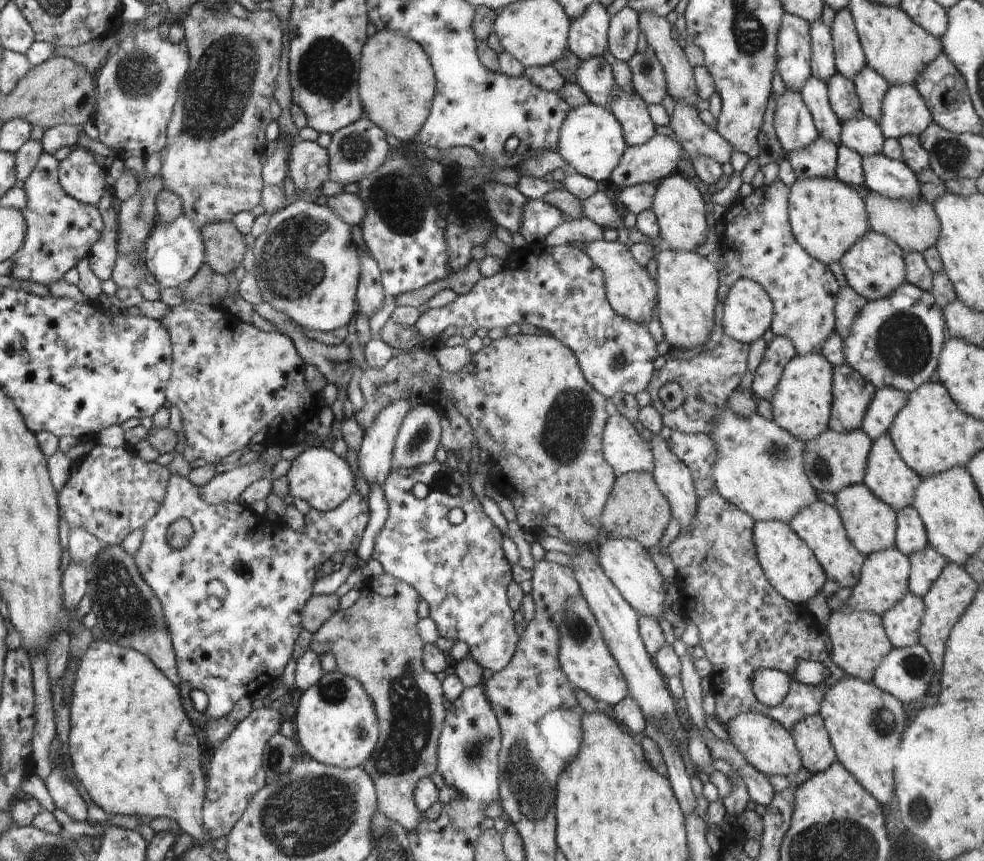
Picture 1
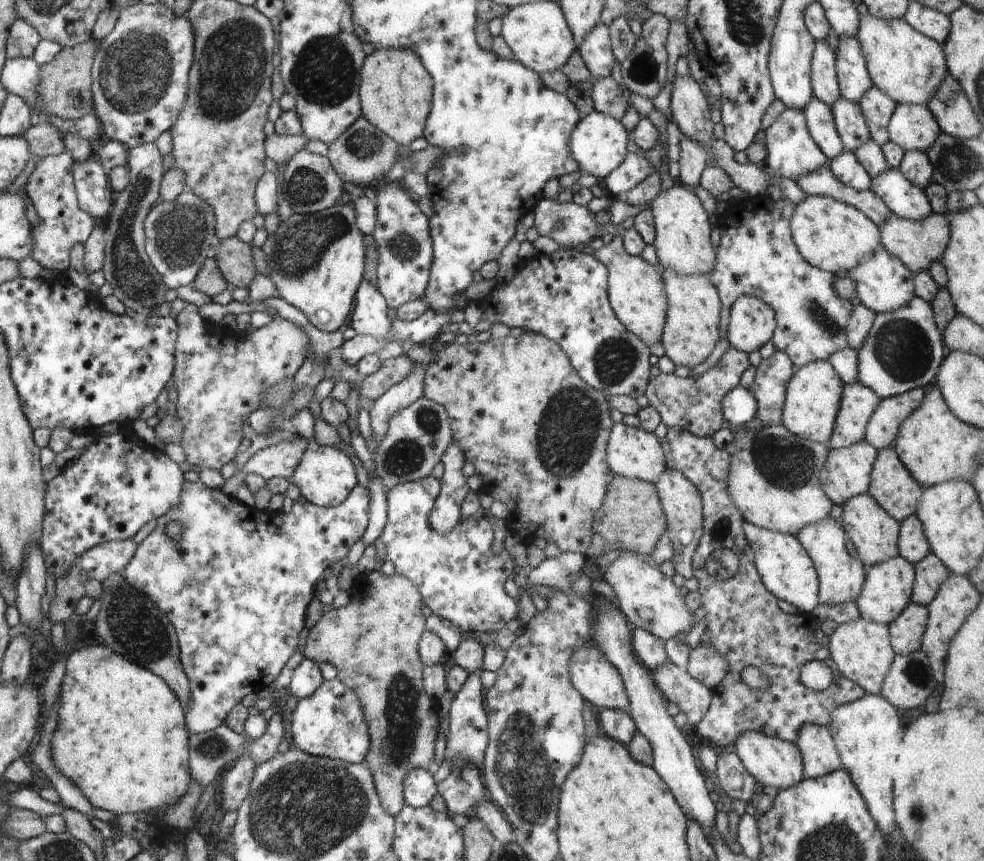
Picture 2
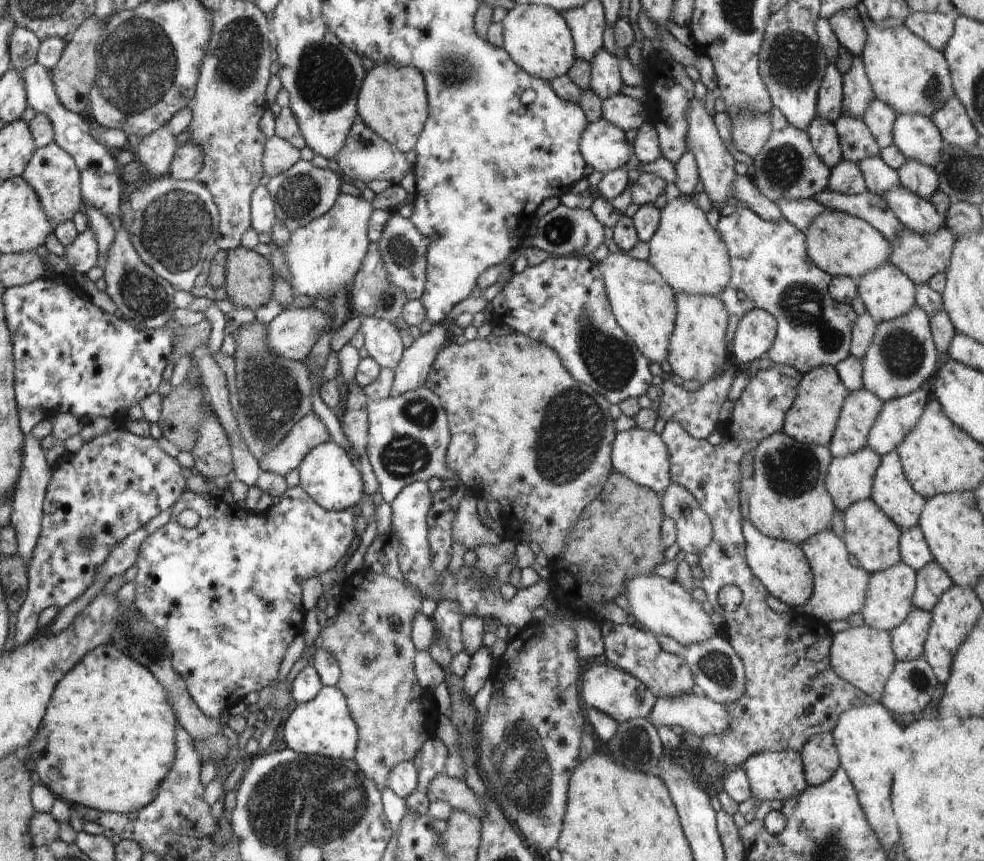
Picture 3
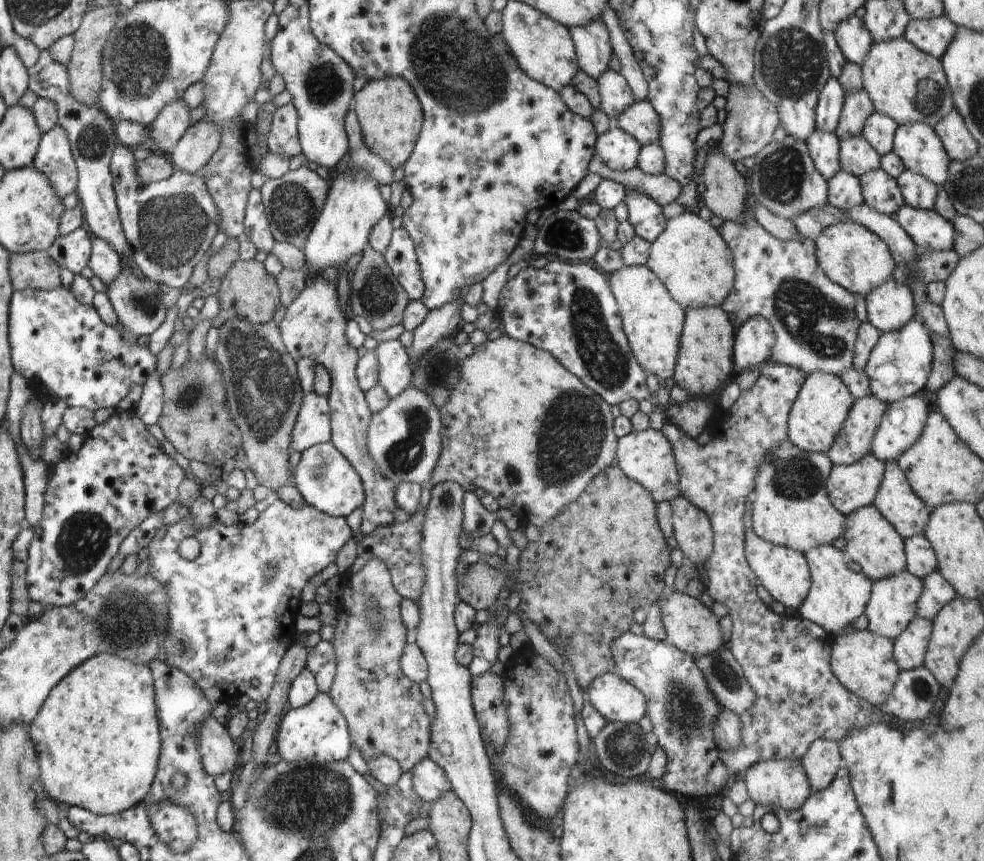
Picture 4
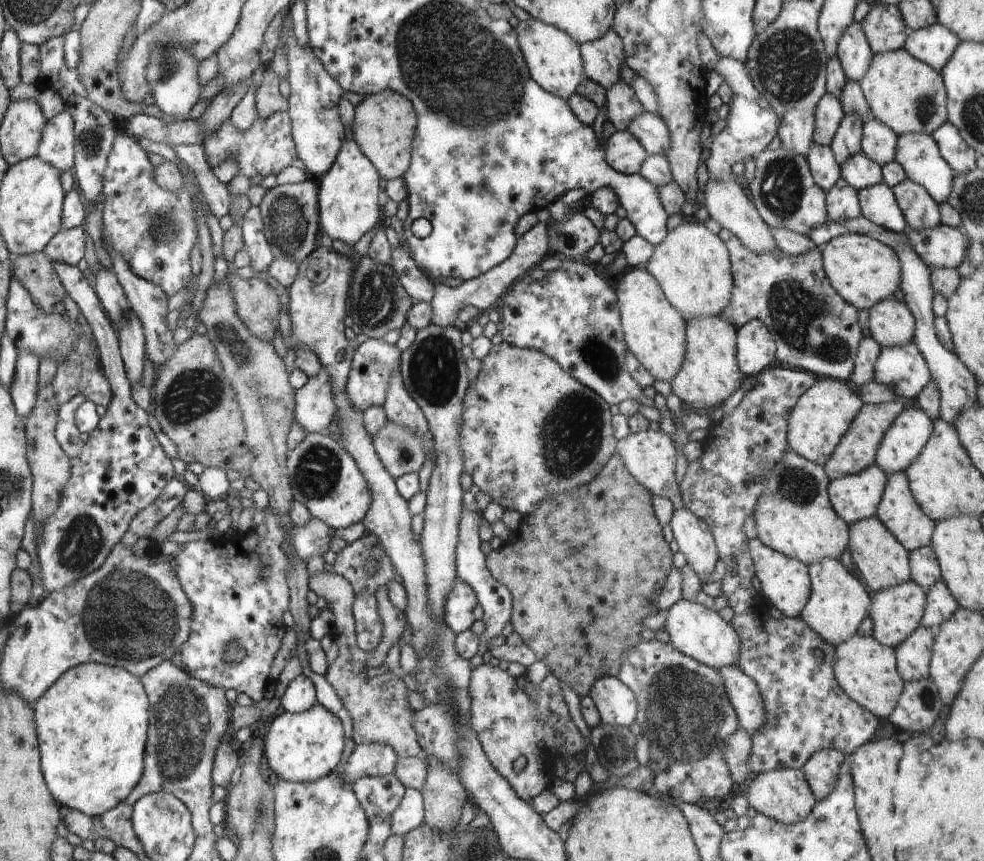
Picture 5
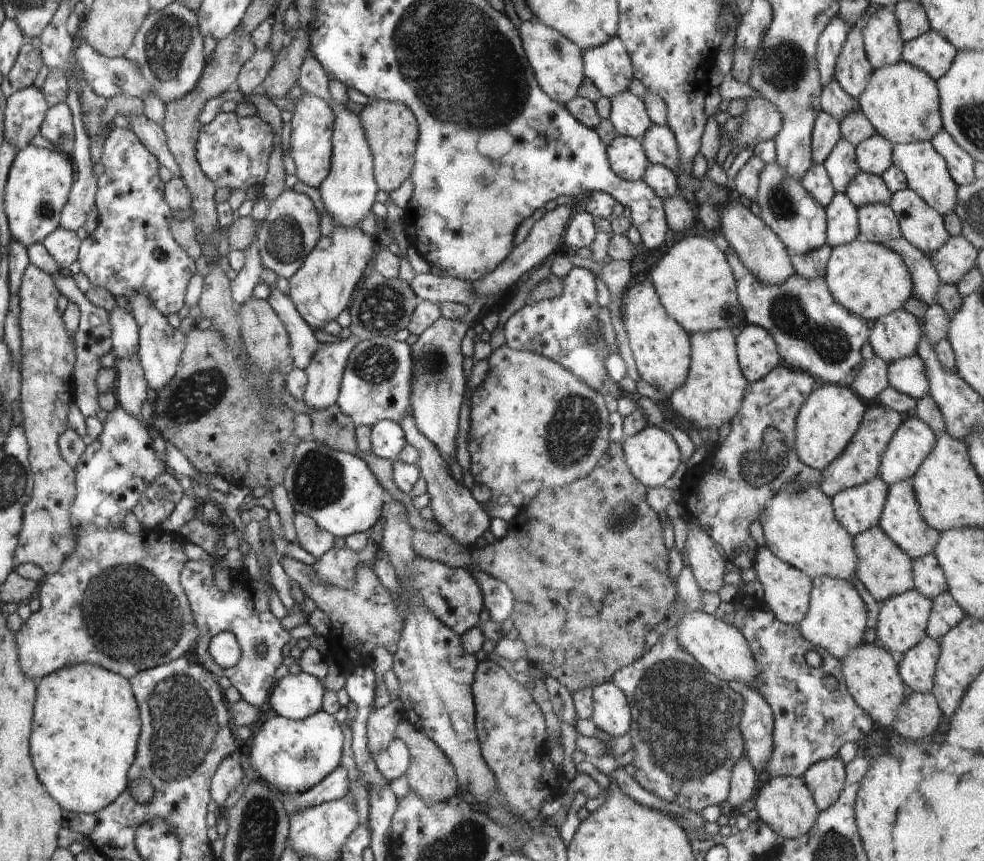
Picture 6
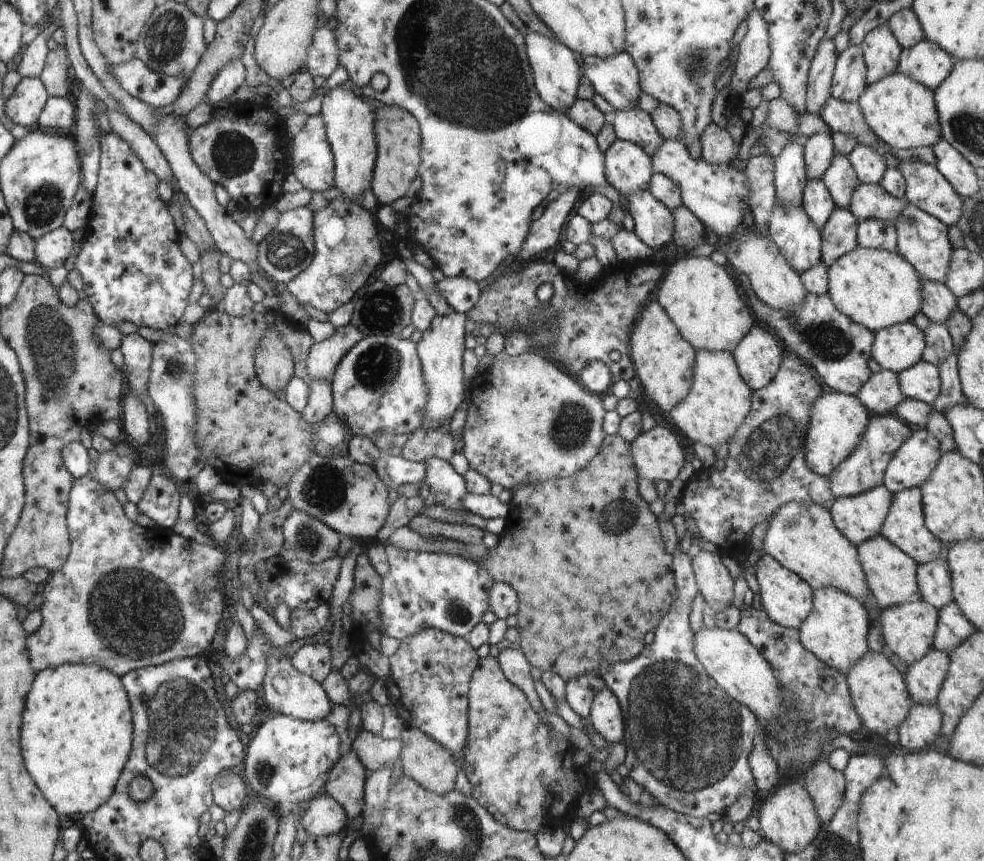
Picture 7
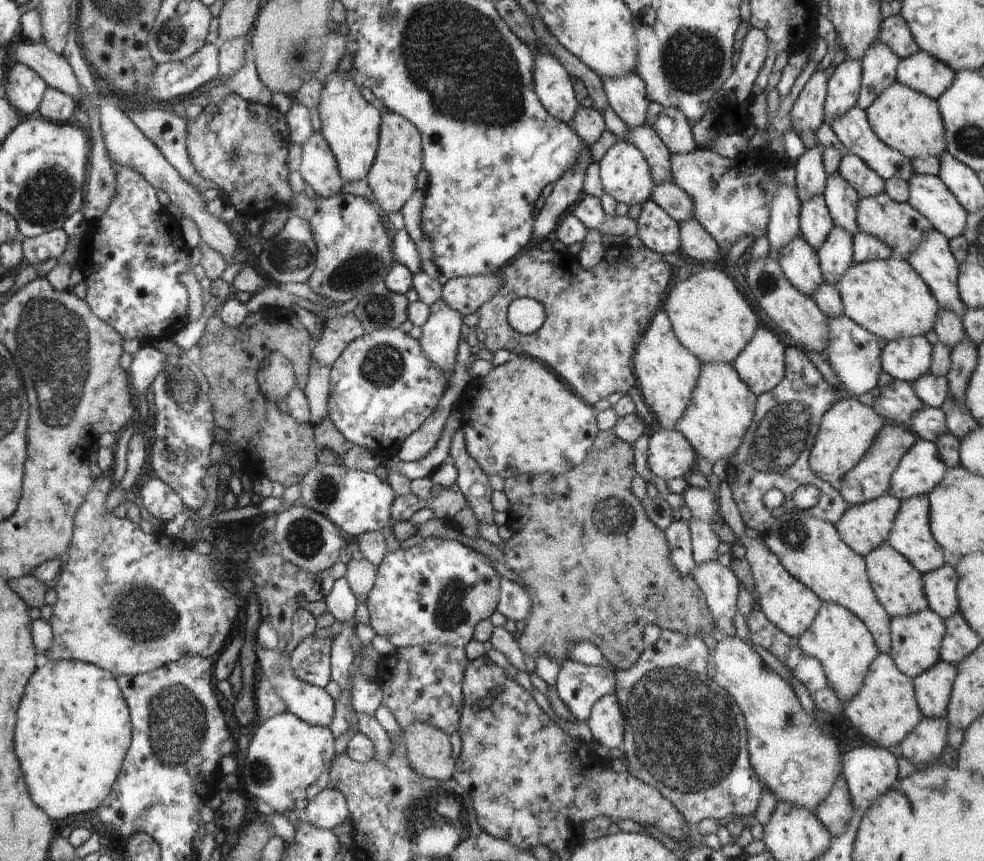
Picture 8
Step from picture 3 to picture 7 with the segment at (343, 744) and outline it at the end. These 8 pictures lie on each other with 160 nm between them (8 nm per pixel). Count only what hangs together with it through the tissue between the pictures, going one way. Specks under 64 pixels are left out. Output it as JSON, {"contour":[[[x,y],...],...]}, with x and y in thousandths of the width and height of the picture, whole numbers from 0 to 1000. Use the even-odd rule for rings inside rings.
{"contour":[[[283,828],[268,839],[251,866],[246,902],[253,919],[272,927],[277,935],[303,936],[325,922],[335,892],[348,878],[346,856],[331,836],[306,837]],[[258,856],[258,857],[257,857]]]}

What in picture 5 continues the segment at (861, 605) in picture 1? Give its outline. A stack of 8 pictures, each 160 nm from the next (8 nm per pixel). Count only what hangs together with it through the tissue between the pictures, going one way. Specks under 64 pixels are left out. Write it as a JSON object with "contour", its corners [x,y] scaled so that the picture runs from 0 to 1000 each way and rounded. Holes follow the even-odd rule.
{"contour":[[[925,674],[897,686],[884,688],[884,691],[883,713],[888,722],[886,739],[893,747],[910,754],[936,726],[941,704],[940,688]]]}

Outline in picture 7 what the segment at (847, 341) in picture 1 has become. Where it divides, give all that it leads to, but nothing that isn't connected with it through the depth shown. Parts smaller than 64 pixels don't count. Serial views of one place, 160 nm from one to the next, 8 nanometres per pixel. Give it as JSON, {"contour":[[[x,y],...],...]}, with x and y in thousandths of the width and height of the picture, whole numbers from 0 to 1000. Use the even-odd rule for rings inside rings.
{"contour":[[[935,417],[929,425],[913,433],[914,449],[924,463],[948,470],[956,454],[952,425]]]}

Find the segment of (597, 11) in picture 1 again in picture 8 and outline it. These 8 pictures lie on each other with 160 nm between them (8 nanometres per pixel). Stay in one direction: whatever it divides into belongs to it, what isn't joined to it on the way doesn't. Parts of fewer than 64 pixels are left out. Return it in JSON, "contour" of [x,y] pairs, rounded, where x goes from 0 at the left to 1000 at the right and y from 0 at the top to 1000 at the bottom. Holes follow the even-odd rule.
{"contour":[[[662,143],[636,149],[636,153],[638,156],[634,163],[652,177],[652,181],[657,184],[657,189],[660,192],[665,213],[684,211],[683,200],[681,200],[682,178],[669,156],[665,153]]]}

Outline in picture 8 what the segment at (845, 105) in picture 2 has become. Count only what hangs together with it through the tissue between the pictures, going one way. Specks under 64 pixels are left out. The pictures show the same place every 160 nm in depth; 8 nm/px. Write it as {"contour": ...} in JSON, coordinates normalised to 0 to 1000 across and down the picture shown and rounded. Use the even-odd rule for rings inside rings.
{"contour":[[[899,224],[873,230],[872,239],[870,239],[870,258],[873,268],[886,272],[892,279],[896,279],[907,290],[907,300],[921,303],[923,297],[935,286],[939,274],[945,267],[949,267],[946,259],[927,242],[923,235],[909,235]]]}

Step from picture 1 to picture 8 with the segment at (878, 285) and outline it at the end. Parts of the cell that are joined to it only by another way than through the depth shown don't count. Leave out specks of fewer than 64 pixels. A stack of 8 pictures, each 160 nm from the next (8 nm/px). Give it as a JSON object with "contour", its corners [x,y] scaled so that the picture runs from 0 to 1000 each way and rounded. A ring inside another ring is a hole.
{"contour":[[[940,390],[900,396],[894,411],[897,432],[925,446],[944,432],[946,416],[947,401]]]}

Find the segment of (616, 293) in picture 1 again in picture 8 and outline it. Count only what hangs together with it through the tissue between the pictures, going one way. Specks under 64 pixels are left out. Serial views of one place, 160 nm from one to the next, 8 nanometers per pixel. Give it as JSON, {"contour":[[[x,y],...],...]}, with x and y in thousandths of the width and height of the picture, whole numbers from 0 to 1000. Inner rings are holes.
{"contour":[[[674,359],[663,369],[659,384],[644,407],[642,418],[643,432],[660,477],[667,481],[672,497],[686,499],[687,490],[703,466],[712,422],[689,396],[683,384],[681,369]]]}

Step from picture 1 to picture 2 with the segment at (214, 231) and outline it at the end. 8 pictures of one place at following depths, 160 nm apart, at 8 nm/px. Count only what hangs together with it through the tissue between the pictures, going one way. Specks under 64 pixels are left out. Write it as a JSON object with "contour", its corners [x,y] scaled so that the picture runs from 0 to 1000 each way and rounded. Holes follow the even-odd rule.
{"contour":[[[240,274],[225,281],[220,302],[226,321],[240,334],[252,334],[252,330],[260,321],[256,290]]]}

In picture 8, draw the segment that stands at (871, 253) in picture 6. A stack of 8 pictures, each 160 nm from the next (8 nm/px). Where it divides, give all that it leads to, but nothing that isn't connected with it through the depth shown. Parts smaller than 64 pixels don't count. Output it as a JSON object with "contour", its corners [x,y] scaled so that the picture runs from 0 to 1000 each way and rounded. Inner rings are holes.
{"contour":[[[900,300],[868,304],[849,332],[858,366],[899,396],[940,390],[949,380],[953,353],[945,334],[921,302]]]}

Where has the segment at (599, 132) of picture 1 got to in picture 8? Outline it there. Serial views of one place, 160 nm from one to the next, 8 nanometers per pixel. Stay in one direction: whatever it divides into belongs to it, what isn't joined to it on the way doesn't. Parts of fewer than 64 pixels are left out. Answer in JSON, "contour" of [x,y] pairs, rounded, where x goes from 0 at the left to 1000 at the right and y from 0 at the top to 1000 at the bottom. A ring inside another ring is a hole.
{"contour":[[[628,163],[610,186],[609,204],[614,218],[614,225],[610,228],[610,236],[617,252],[626,250],[628,236],[633,235],[639,240],[651,239],[657,232],[662,231],[663,221],[666,216],[660,192],[657,189],[657,184],[652,181],[652,177],[634,163]]]}

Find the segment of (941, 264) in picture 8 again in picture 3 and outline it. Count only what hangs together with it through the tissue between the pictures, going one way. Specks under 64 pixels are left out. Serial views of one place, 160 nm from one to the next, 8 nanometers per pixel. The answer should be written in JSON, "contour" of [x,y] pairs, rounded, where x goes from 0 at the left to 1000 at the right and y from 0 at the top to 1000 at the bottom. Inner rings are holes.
{"contour":[[[921,185],[912,201],[917,216],[938,231],[944,232],[954,220],[954,207],[949,195],[930,185]]]}

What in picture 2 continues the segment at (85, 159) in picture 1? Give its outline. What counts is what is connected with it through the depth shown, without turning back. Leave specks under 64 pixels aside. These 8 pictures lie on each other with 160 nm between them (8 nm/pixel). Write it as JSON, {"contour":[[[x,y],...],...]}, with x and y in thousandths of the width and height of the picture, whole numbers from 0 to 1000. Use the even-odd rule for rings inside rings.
{"contour":[[[98,184],[87,189],[76,188],[75,211],[82,243],[92,251],[110,251],[114,239],[114,221],[110,207]]]}

